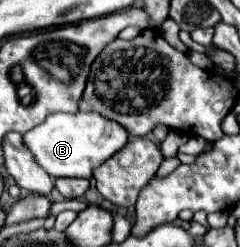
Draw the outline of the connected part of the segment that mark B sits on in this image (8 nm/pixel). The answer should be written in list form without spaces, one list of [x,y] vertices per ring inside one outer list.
[[[78,111],[78,113],[54,113],[48,115],[44,123],[40,123],[38,127],[34,127],[32,131],[28,131],[24,135],[24,143],[30,147],[30,151],[36,157],[36,163],[42,165],[42,169],[50,175],[50,177],[84,177],[90,179],[92,173],[98,165],[102,165],[110,155],[114,155],[116,151],[120,151],[130,139],[130,133],[126,131],[126,127],[122,127],[120,123],[114,123],[110,119],[106,119],[104,115],[98,115],[96,111]]]

